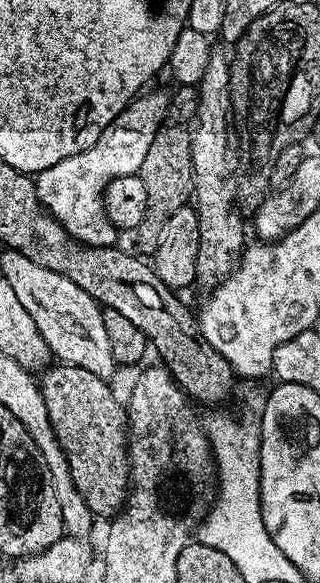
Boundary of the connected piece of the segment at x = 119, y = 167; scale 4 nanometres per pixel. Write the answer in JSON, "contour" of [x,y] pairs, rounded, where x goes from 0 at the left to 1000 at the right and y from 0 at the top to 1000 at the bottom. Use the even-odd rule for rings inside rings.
{"contour":[[[475,156],[413,172],[344,218],[303,235],[288,252],[191,273],[106,302],[119,345],[247,419],[288,425],[344,422],[366,405],[363,391],[338,376],[334,358],[322,355],[322,331],[359,305],[431,298],[469,247],[531,194],[531,161],[522,156]]]}

